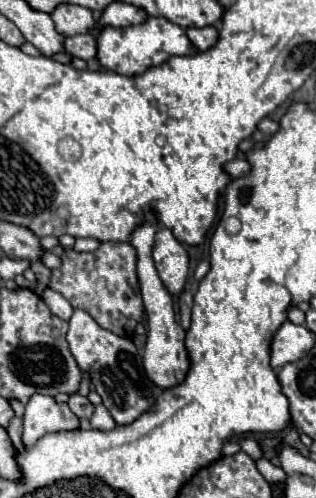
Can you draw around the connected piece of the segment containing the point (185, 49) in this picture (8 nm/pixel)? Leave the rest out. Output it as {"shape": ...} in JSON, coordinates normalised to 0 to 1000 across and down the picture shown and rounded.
{"shape":[[[468,32],[462,44],[437,52],[405,52],[405,56],[329,56],[323,68],[310,72],[310,124],[392,153],[437,153],[456,149],[475,133],[506,133],[519,129],[538,112],[614,112],[627,108],[620,92],[589,72],[589,60],[570,56],[563,48],[525,40],[525,36],[481,36]]]}

